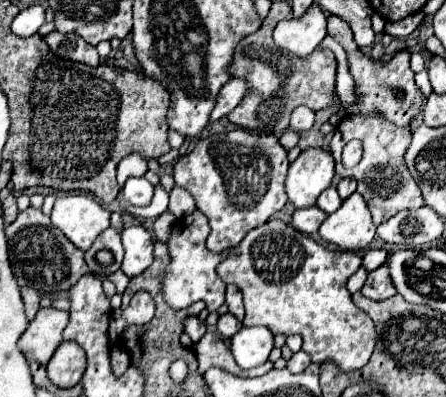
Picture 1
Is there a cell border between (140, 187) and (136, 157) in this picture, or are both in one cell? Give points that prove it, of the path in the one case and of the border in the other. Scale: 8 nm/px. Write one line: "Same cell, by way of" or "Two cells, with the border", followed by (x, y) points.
Two cells, with the border (123, 192), (124, 184), (126, 183), (126, 180), (128, 180), (128, 178), (139, 178), (143, 176)

